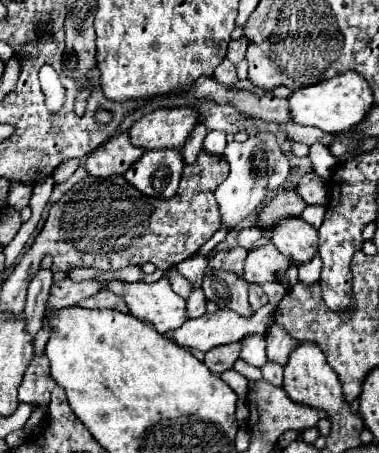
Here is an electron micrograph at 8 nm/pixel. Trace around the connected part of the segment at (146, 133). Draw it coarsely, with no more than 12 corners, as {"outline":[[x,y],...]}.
{"outline":[[157,109],[129,129],[145,149],[181,149],[201,113]]}

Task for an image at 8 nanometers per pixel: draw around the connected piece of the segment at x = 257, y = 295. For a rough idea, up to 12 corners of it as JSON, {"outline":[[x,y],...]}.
{"outline":[[261,285],[251,287],[251,303],[255,309],[267,305]]}

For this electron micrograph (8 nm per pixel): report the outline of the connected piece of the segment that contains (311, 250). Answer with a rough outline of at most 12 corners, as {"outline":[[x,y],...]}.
{"outline":[[281,219],[269,239],[295,265],[311,261],[317,229]]}

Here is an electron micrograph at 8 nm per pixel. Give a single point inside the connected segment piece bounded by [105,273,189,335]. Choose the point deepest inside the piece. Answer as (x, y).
(157, 303)

